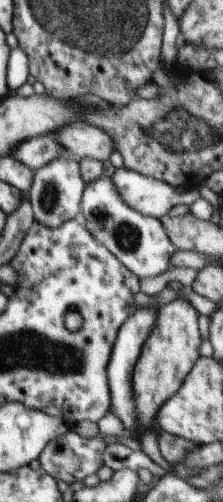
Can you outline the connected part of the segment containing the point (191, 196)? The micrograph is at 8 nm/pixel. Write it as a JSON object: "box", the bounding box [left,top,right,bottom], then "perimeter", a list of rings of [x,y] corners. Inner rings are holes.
{"box":[110,167,201,220],"perimeter":[[[126,167],[116,169],[110,179],[124,203],[135,211],[158,220],[168,215],[167,212],[173,206],[191,206],[201,197],[198,188],[179,189]]]}

